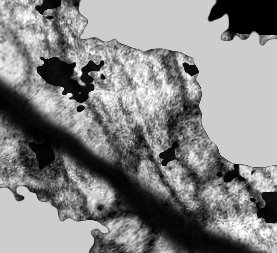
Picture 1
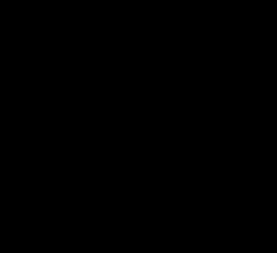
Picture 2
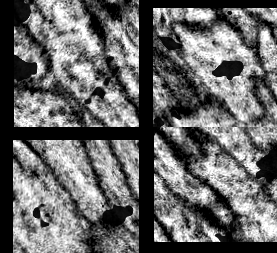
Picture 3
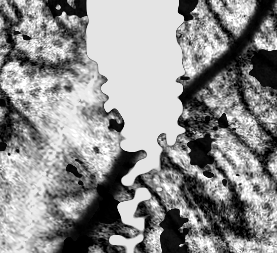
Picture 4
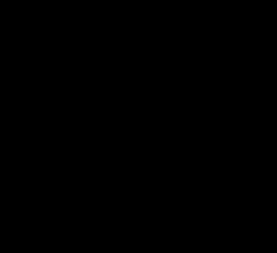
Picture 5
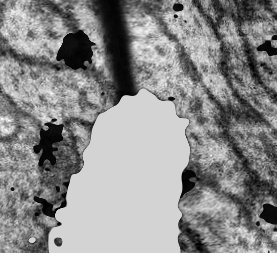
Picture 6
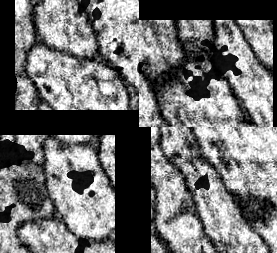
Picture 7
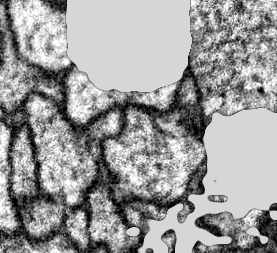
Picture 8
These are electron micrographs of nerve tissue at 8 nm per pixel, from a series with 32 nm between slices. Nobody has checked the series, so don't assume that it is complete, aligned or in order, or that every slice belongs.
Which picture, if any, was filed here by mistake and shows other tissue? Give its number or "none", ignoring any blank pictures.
8

